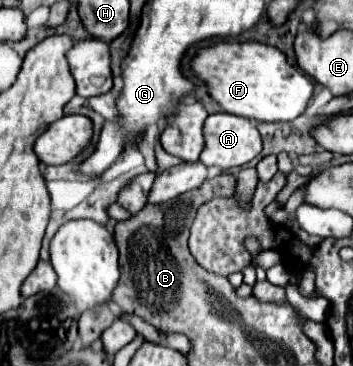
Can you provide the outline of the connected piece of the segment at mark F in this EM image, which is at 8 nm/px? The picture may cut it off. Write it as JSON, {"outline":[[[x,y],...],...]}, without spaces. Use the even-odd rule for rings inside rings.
{"outline":[[[217,42],[215,46],[199,48],[191,60],[191,72],[205,82],[209,96],[221,106],[223,112],[261,122],[295,120],[299,114],[305,112],[313,96],[313,82],[301,70],[291,66],[279,48],[261,42]]]}

